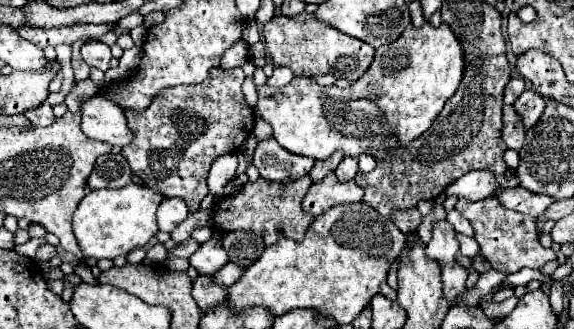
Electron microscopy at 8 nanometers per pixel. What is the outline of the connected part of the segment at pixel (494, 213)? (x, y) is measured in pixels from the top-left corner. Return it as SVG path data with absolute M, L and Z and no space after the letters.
M460 198L456 204L456 210L470 220L470 224L474 228L474 238L480 244L480 254L498 272L512 274L522 268L542 268L546 262L556 258L554 250L546 250L538 242L536 218L528 218L526 214L506 210L496 198L486 198L486 200L478 200L478 202L468 202L468 200Z

